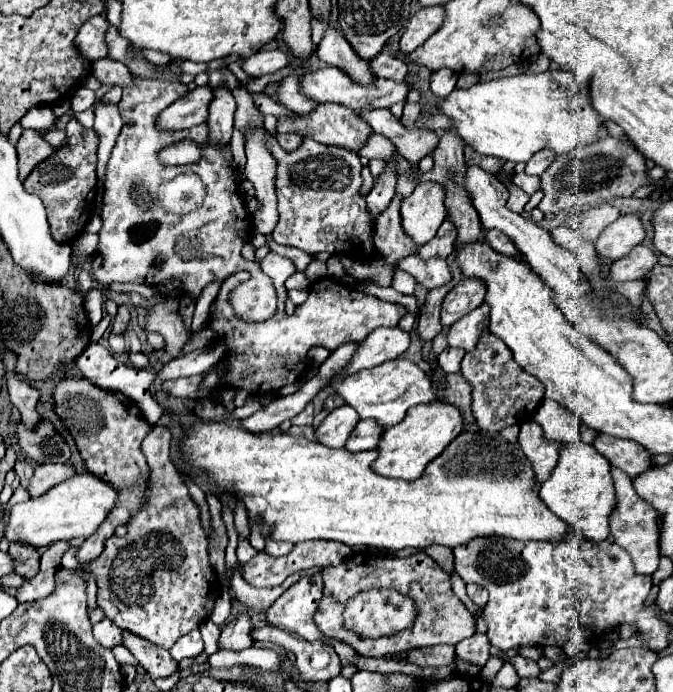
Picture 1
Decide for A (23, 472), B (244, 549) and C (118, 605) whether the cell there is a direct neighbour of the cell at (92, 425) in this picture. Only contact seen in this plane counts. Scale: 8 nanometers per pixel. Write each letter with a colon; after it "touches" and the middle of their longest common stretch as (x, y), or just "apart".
A: apart
B: apart
C: touches (149, 477)

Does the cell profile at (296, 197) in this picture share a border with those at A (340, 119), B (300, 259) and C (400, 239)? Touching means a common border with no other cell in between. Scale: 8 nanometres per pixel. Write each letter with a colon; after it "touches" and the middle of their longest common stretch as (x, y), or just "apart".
A: touches (330, 144)
B: touches (293, 246)
C: touches (373, 239)

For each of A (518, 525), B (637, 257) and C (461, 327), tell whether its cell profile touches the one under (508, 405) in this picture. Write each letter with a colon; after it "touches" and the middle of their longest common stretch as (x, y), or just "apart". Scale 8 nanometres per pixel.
A: touches (488, 432)
B: apart
C: touches (477, 343)

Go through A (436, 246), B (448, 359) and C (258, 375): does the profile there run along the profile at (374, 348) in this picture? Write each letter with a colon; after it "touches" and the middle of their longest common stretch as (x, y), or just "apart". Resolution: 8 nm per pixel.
A: apart
B: apart
C: touches (378, 328)

